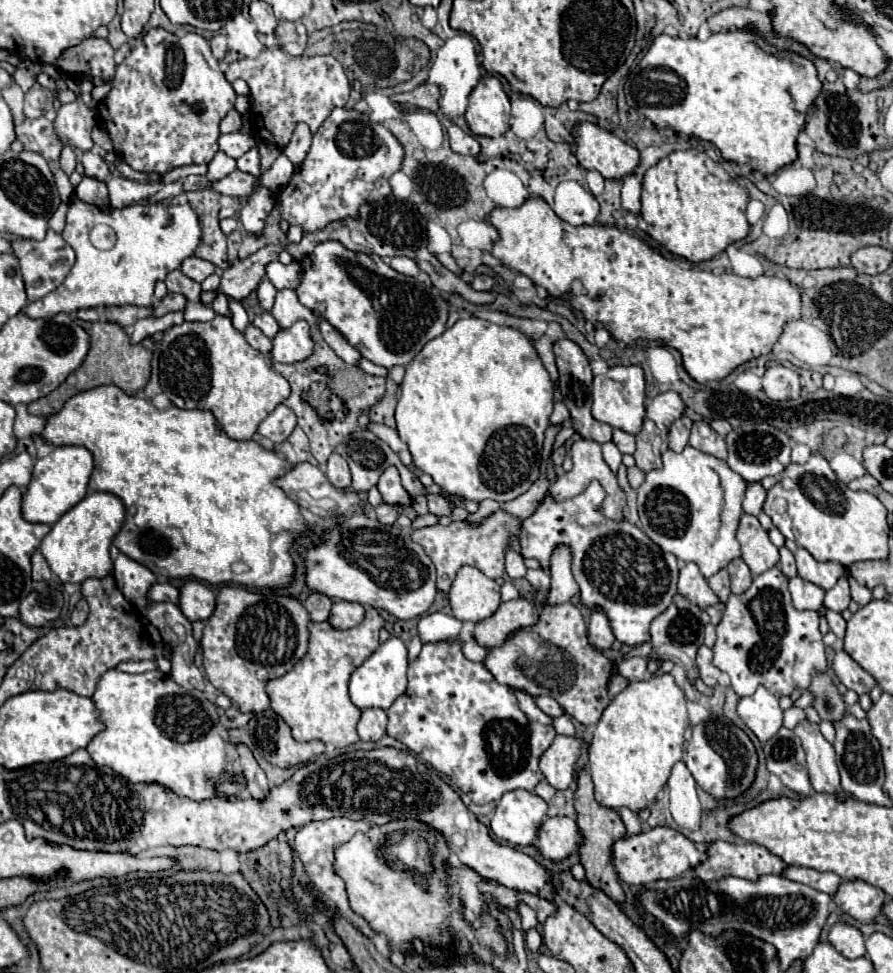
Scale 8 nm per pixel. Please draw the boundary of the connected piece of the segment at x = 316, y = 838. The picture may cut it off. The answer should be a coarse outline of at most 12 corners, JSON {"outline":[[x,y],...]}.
{"outline":[[349,818],[309,822],[295,836],[313,886],[367,938],[375,934],[347,904],[343,880],[331,872],[335,844],[367,832]]}

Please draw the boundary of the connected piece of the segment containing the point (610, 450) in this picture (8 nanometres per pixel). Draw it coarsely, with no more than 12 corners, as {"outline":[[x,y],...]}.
{"outline":[[613,442],[603,446],[603,458],[613,470],[619,468],[621,452]]}

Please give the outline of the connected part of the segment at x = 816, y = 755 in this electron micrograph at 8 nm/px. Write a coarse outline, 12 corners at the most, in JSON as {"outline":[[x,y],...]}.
{"outline":[[803,720],[795,728],[807,754],[815,792],[845,802],[835,750],[819,726]]}

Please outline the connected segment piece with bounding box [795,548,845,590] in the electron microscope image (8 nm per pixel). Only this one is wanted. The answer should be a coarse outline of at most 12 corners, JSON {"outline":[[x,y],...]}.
{"outline":[[805,548],[795,552],[797,574],[823,590],[845,572],[839,562],[817,562]]}

